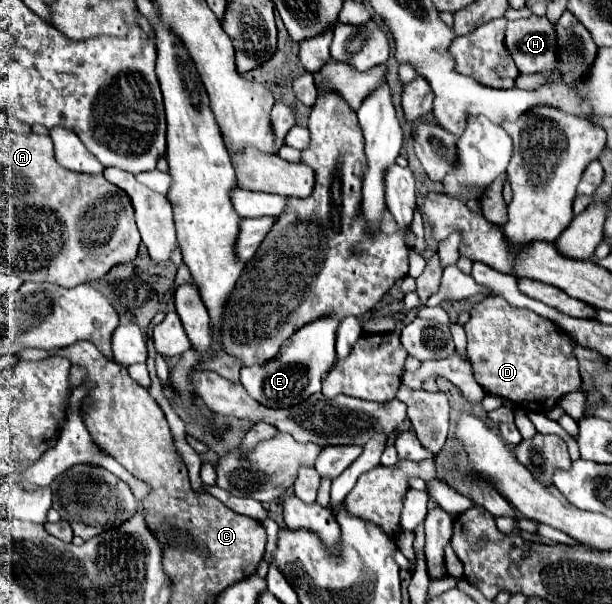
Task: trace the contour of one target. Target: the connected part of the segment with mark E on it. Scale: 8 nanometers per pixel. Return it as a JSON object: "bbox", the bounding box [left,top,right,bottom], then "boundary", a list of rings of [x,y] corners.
{"bbox":[241,317,339,409],"boundary":[[[333,317],[307,323],[307,327],[301,327],[295,335],[291,335],[291,339],[287,339],[287,343],[283,343],[275,359],[255,367],[243,367],[241,385],[245,387],[249,397],[271,409],[287,409],[305,401],[309,395],[319,393],[323,377],[327,375],[327,371],[333,367],[337,359],[333,347],[337,325],[339,319]]]}

